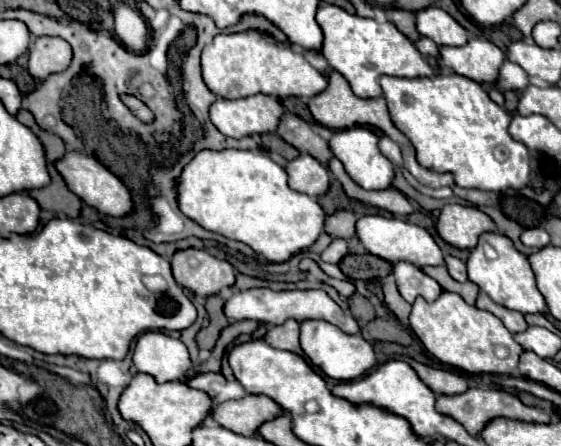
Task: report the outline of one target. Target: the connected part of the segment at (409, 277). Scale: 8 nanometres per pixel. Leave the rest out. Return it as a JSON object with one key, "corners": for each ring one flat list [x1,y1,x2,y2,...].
{"corners":[[408,262,394,264,392,272,402,298,410,304,414,304,418,296,422,296,426,302,434,302,442,294,442,286,434,278,428,278,420,268]]}

